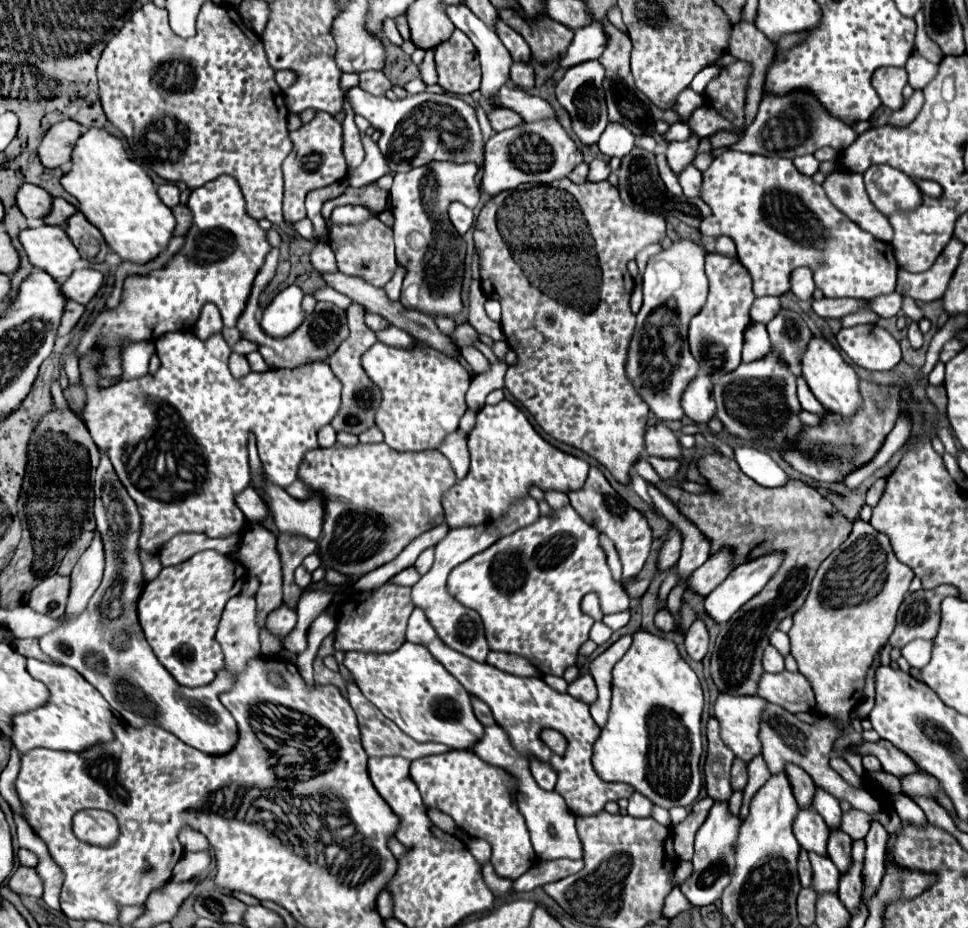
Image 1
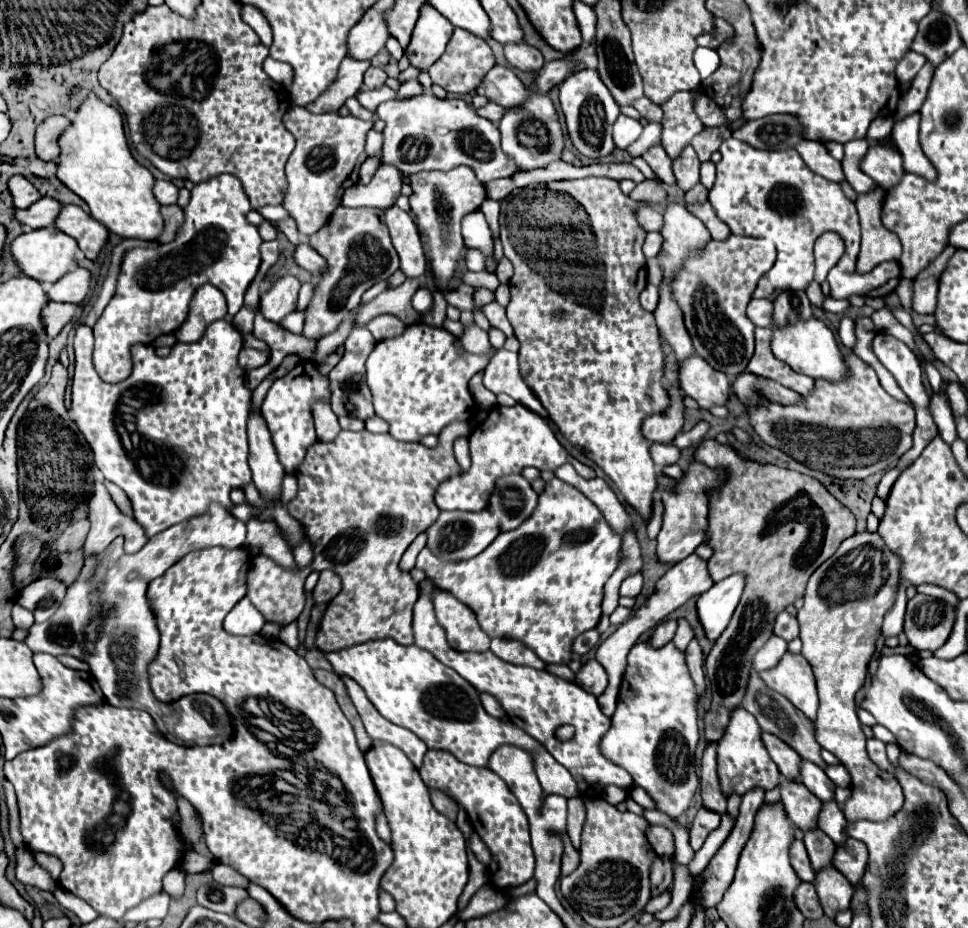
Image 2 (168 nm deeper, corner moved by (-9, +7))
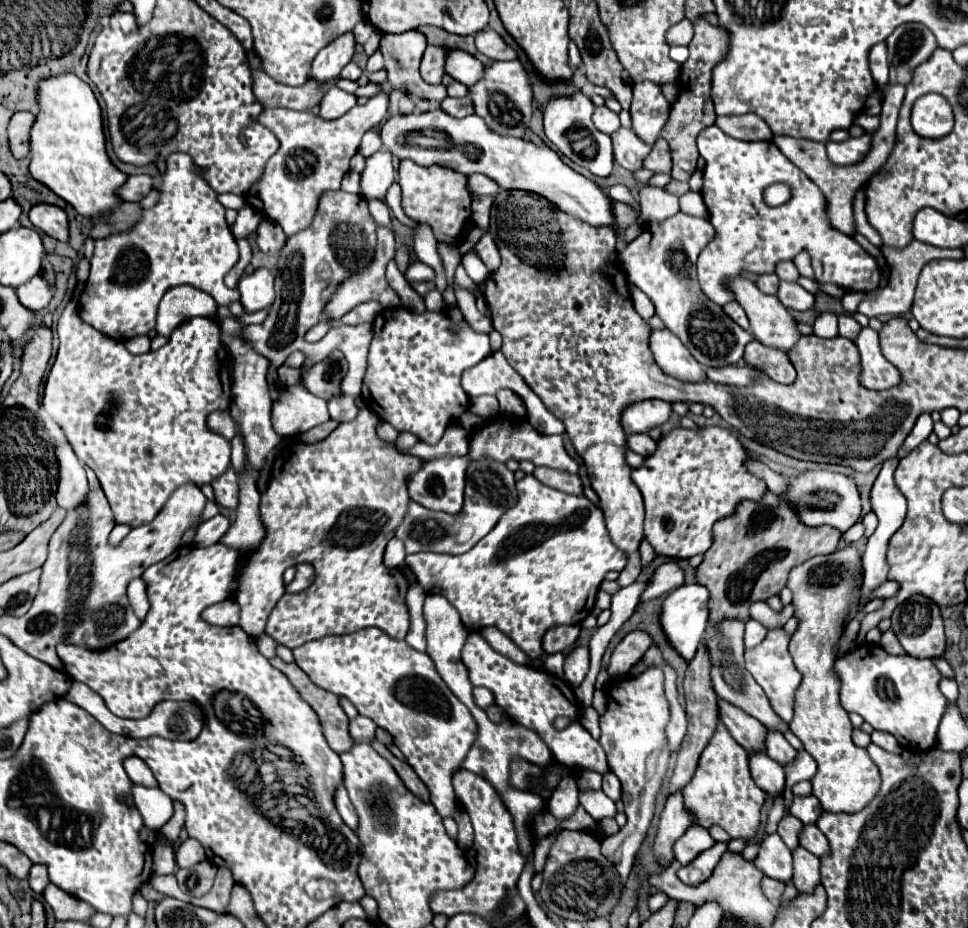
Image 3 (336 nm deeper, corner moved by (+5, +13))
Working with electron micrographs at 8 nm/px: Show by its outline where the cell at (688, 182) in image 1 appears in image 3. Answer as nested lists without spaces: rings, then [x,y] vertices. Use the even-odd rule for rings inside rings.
[[[662,137],[656,139],[656,143],[652,145],[652,151],[644,159],[644,167],[654,173],[670,173],[672,159],[670,159],[670,149],[668,149],[666,139]]]

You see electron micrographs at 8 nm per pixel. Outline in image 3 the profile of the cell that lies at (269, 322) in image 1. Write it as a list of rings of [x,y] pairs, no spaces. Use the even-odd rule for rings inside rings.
[[[256,269],[252,275],[240,279],[238,291],[246,313],[266,309],[274,303],[274,275],[268,269]]]

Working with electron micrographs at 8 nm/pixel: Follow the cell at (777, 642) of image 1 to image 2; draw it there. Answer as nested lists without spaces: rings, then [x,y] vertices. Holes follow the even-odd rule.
[[[782,611],[778,617],[776,617],[776,625],[774,625],[774,635],[786,639],[786,641],[792,641],[798,637],[798,621],[796,617],[788,615],[786,611]]]

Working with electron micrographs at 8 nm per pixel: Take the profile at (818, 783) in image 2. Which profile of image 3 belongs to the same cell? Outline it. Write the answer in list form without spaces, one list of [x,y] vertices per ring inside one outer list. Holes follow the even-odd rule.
[[[766,729],[766,753],[780,765],[786,765],[796,757],[796,749],[792,749],[790,743],[776,729]]]

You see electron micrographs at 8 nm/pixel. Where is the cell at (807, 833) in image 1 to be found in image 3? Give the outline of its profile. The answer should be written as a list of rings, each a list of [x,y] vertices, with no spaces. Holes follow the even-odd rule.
[[[752,751],[748,753],[752,779],[760,789],[764,789],[770,797],[784,793],[784,769],[780,763],[774,763],[766,755],[766,751]]]

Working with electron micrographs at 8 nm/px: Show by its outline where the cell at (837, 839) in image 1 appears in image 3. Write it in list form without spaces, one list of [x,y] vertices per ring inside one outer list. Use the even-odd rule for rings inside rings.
[[[794,795],[792,805],[790,805],[790,813],[794,817],[798,817],[804,825],[808,825],[820,817],[822,807],[820,807],[820,801],[814,799],[814,795],[808,795],[808,797],[796,797]]]

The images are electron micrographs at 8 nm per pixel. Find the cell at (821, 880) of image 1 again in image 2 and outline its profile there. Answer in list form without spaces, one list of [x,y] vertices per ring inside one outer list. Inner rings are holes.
[[[820,829],[806,831],[804,845],[806,845],[806,851],[808,851],[808,857],[810,857],[814,871],[822,871],[824,867],[832,865],[836,845],[824,835],[824,831],[820,831]]]

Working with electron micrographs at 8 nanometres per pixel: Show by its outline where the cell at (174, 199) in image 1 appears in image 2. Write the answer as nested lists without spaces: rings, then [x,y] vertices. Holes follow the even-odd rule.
[[[162,179],[162,181],[156,181],[154,195],[162,205],[172,205],[178,201],[178,187],[172,181]]]

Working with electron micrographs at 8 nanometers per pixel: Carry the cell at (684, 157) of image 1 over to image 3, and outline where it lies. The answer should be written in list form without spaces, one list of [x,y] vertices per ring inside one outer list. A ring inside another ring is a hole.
[[[636,83],[632,93],[632,129],[644,143],[652,145],[668,121],[670,103],[664,99],[660,87],[654,83]]]

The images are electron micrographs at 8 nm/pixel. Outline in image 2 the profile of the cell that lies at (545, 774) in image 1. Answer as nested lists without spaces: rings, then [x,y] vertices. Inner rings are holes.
[[[382,639],[326,653],[326,659],[332,663],[334,673],[348,675],[358,685],[362,685],[368,699],[388,721],[410,729],[422,741],[426,741],[430,749],[446,749],[464,763],[486,767],[492,751],[504,743],[510,743],[530,751],[544,793],[558,793],[564,797],[578,795],[576,781],[568,769],[560,765],[542,743],[538,743],[514,723],[504,723],[490,717],[480,703],[478,691],[454,669],[436,661],[436,657],[432,657],[432,653],[426,649],[420,649],[418,645],[398,645],[392,639]]]

